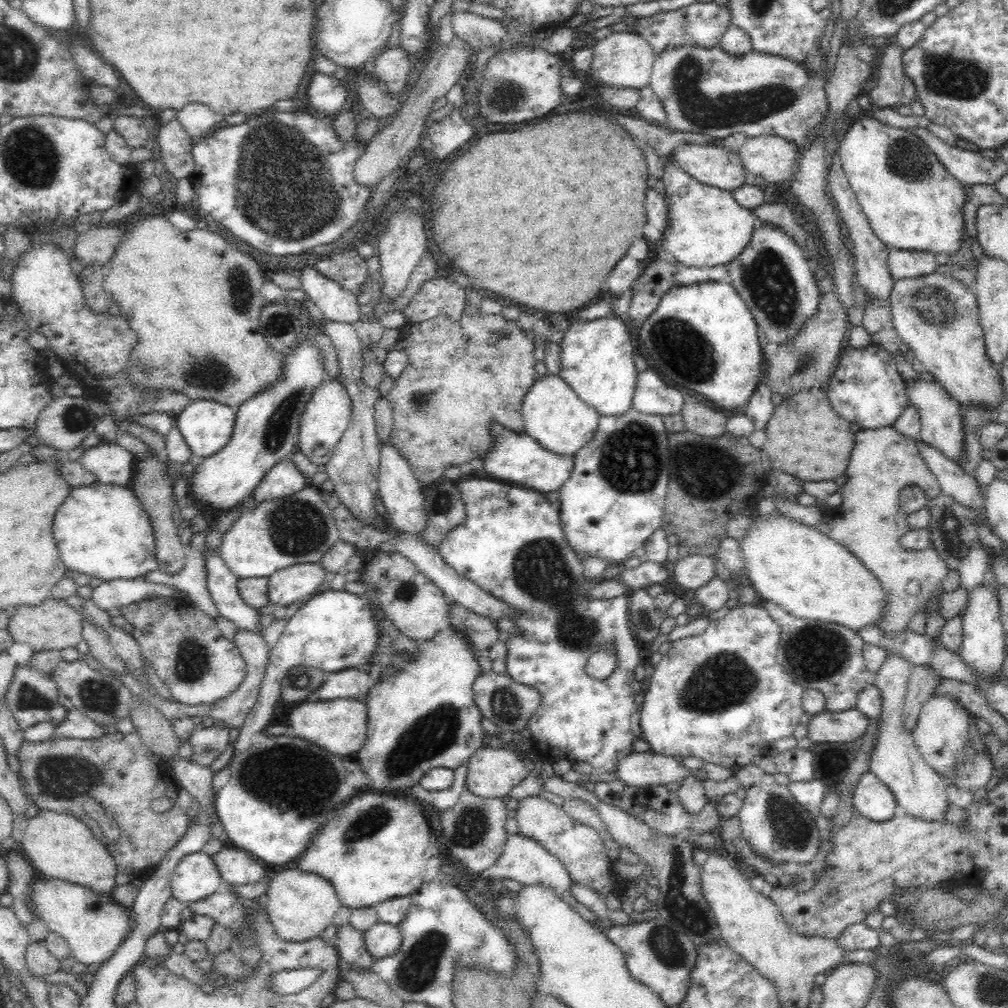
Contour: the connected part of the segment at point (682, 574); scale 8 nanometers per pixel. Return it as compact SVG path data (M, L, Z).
M688 554L682 558L677 558L671 576L674 580L688 590L696 590L702 584L706 584L714 576L714 562L712 557L704 554Z

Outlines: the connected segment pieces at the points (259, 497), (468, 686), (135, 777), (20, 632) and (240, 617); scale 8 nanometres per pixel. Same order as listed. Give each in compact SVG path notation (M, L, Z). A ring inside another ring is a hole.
M292 457L276 463L271 470L256 486L255 492L251 495L256 503L288 498L306 487L306 480L296 468Z
M443 627L431 641L423 642L419 651L402 658L399 671L369 688L370 697L366 702L368 738L364 748L353 755L371 780L365 789L384 792L409 788L418 784L426 770L436 767L455 769L483 747L480 727L483 716L476 706L472 688L474 678L481 673L475 653L472 645L458 631Z
M114 731L109 732L108 734L104 733L102 736L98 736L98 738L86 739L58 738L57 736L53 736L52 738L45 740L45 742L28 742L25 740L25 742L20 746L16 756L20 763L20 770L18 775L21 779L23 779L23 782L25 782L24 791L28 794L30 802L38 806L40 810L56 811L62 814L75 816L84 822L90 822L90 820L88 820L88 813L84 808L85 798L90 797L94 798L94 800L97 800L105 808L105 811L110 814L110 816L114 817L114 820L118 823L119 829L121 830L119 847L122 854L116 854L116 856L114 856L117 872L131 874L136 877L149 867L156 866L158 862L162 860L163 856L176 844L176 842L178 842L178 840L184 836L184 832L186 832L186 829L189 826L191 817L188 815L188 812L184 811L183 808L178 806L178 803L176 803L178 784L171 778L172 776L167 768L167 764L164 761L164 758L150 751L141 742L141 738L135 732L127 732L124 734L120 731ZM156 798L168 798L173 803L173 806L162 813L152 811L150 805L152 800L156 800Z
M46 598L39 606L18 606L10 612L8 632L13 641L28 644L33 652L61 651L82 641L82 617L64 599Z
M205 545L202 555L206 569L206 587L219 616L234 622L240 630L261 633L258 625L261 613L242 601L237 589L239 578L226 566L219 551L210 550Z

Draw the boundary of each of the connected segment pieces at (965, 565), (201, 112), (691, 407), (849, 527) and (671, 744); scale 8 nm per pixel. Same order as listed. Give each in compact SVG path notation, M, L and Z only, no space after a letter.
M980 541L972 546L972 550L968 551L967 557L963 558L958 568L960 577L959 586L970 592L976 588L982 580L984 574L989 567L989 560L992 554Z
M186 104L184 108L177 111L175 119L180 122L186 134L192 136L206 136L212 127L218 123L222 116L214 114L204 104Z
M692 396L684 398L684 404L680 413L684 421L685 430L692 434L714 438L727 431L726 414L696 402Z
M860 429L854 434L854 446L846 468L844 476L847 477L846 484L841 486L843 502L838 507L829 507L824 513L823 520L816 524L820 533L826 534L829 538L836 540L839 544L846 547L852 554L856 555L860 562L872 571L872 575L880 581L882 589L887 594L887 606L883 609L885 615L876 622L876 628L880 629L884 635L895 637L901 635L908 629L908 624L912 618L919 612L925 611L930 598L938 592L948 574L946 563L940 559L936 551L931 548L925 550L907 550L904 549L900 538L910 532L906 517L908 514L900 509L900 492L909 485L918 485L926 497L938 497L941 494L940 484L934 474L928 469L920 451L916 449L915 439L900 435L900 433L891 431L867 432Z
M758 606L734 607L717 622L711 622L706 627L704 634L693 637L686 637L669 643L663 650L661 661L655 665L655 672L650 676L650 685L644 692L644 702L640 710L640 739L644 739L650 746L653 753L681 758L692 756L704 762L711 762L720 767L734 770L750 764L754 756L768 754L774 742L793 737L792 733L798 724L801 724L800 717L805 710L802 706L802 699L805 688L796 684L783 666L777 661L777 648L781 639L780 625L770 616L764 608Z

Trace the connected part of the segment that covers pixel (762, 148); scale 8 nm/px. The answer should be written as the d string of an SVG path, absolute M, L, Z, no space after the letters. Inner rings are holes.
M779 136L748 137L737 151L746 172L762 180L762 186L782 186L792 180L800 149Z

